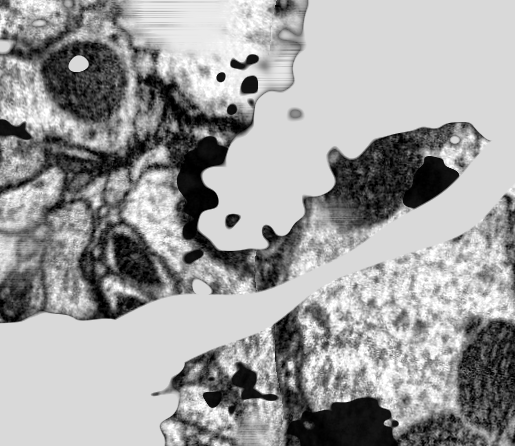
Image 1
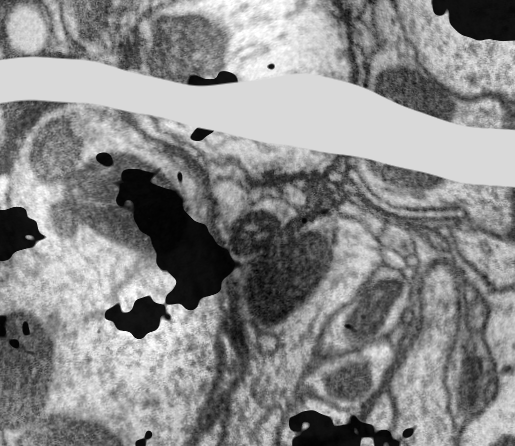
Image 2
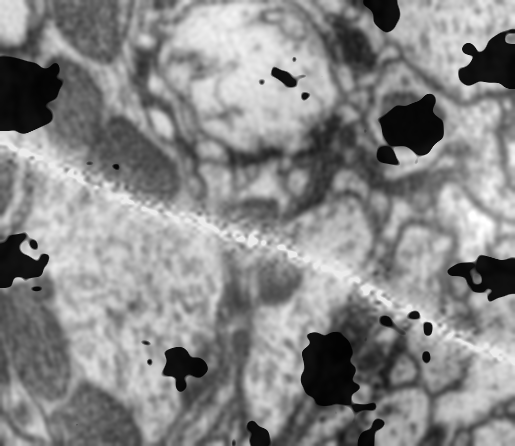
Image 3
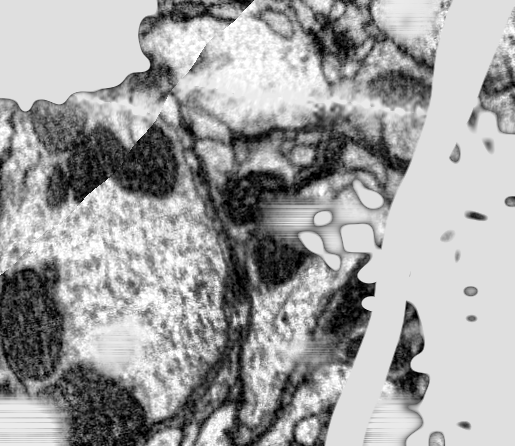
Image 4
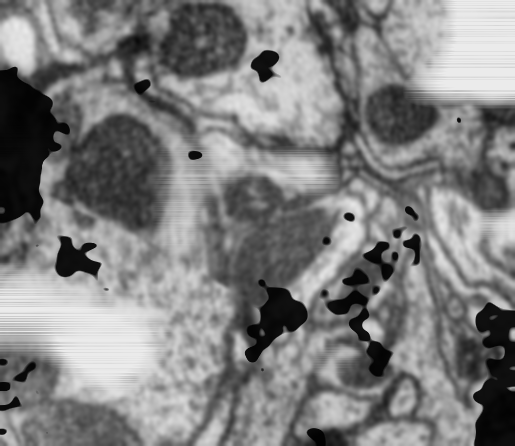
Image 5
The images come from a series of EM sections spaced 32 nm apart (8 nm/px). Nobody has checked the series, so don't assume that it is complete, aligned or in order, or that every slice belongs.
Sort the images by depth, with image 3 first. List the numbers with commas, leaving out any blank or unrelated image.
3, 4, 1, 2, 5

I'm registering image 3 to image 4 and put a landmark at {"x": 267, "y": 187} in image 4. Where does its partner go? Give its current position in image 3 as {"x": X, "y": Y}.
{"x": 260, "y": 215}

